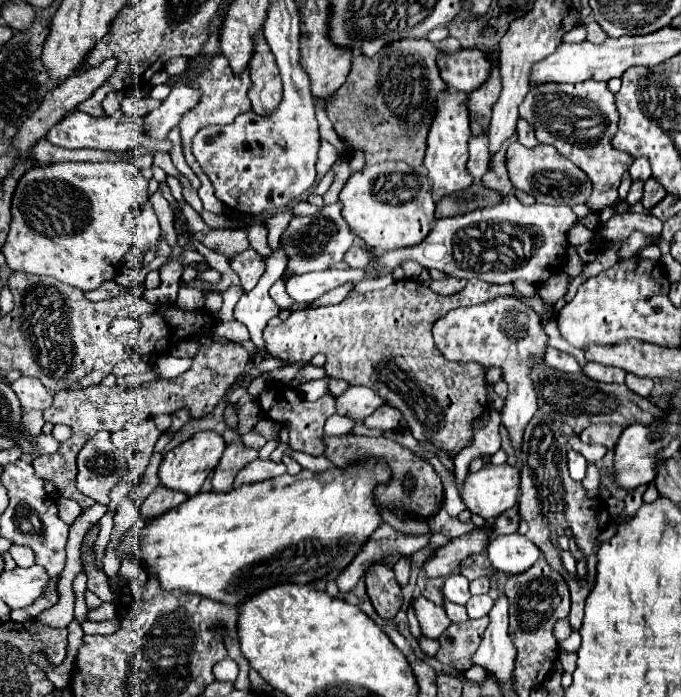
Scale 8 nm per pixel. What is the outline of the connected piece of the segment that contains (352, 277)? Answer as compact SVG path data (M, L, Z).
M328 269L328 271L316 271L316 273L304 273L300 277L292 277L286 281L286 291L288 295L298 301L314 301L320 295L324 295L330 289L336 289L344 283L360 283L362 279L374 279L370 277L364 269L348 269L348 271L338 271L338 269Z

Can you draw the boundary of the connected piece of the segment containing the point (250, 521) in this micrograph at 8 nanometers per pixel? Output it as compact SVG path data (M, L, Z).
M368 459L346 469L336 467L324 473L302 469L298 475L286 473L268 481L242 485L240 489L232 489L228 493L198 493L176 509L146 521L140 531L128 529L120 537L116 553L120 561L134 555L144 555L142 563L148 569L148 577L154 577L164 591L194 593L238 607L256 591L260 593L280 583L306 585L334 569L344 569L356 557L372 531L382 523L372 489L388 479L390 469L384 463L380 465Z

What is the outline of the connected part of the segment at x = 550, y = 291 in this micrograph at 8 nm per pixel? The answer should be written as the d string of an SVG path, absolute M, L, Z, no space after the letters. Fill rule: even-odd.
M560 271L560 273L556 273L556 277L550 277L548 279L548 285L540 285L538 287L538 293L540 293L540 297L544 297L544 301L546 303L556 303L558 299L562 299L564 295L566 295L566 291L568 291L568 277L566 277L566 273L564 271Z

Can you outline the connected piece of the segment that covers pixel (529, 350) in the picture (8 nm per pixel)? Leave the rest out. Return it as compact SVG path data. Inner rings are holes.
M502 295L474 307L460 307L446 313L434 323L432 335L436 349L448 361L474 361L482 369L498 367L502 371L502 379L508 383L508 397L500 417L510 431L514 449L520 451L524 427L538 409L530 375L544 361L548 347L548 335L540 323L540 315L532 307L524 305L518 297Z

